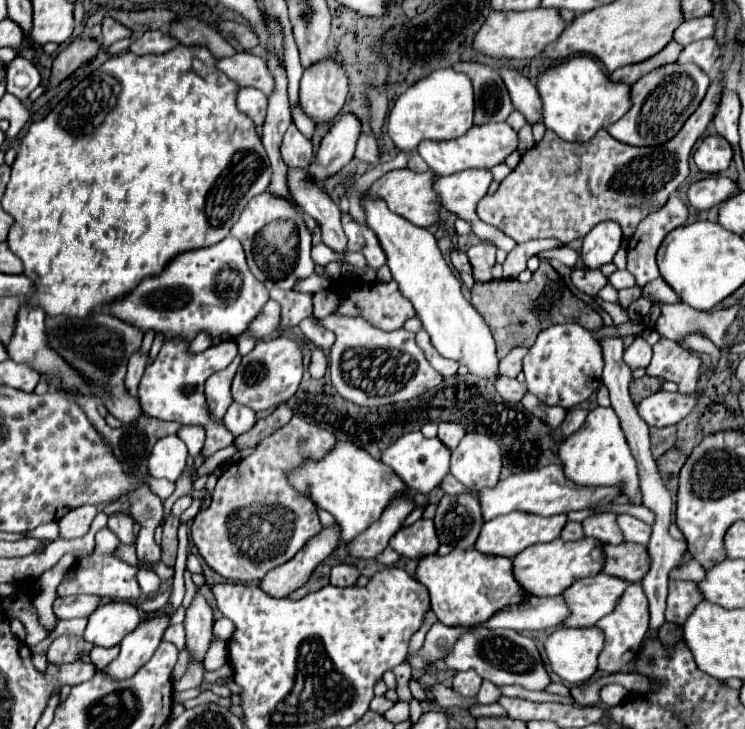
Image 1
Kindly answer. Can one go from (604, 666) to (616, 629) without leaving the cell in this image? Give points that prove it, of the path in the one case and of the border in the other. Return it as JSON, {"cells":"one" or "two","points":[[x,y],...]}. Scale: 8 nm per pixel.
{"cells":"one","points":[[616,651]]}

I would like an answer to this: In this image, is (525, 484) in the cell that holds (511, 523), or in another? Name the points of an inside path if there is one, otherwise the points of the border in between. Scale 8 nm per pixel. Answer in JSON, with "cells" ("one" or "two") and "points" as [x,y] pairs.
{"cells":"two","points":[[485,521],[493,520],[498,516],[511,514],[515,511],[537,514],[541,517],[567,513]]}

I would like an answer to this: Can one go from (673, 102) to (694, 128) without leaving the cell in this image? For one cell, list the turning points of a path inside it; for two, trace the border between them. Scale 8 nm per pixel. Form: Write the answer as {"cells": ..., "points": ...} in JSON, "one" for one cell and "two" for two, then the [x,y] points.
{"cells":"two","points":[[639,147],[661,146],[676,136],[686,123],[686,120],[696,111],[696,108],[700,107],[708,91],[712,76]]}

